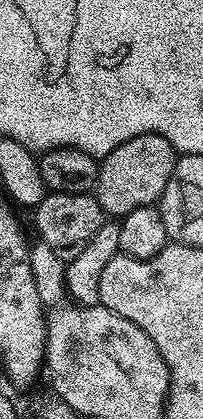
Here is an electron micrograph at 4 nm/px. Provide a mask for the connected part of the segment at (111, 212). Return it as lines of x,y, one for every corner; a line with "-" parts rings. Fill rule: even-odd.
155,133
131,137
131,141
123,141
119,149
111,149
111,153
100,160
95,188
97,200
106,216
120,217
131,213
131,209
154,206
160,200
163,189
167,189
167,181
171,181
178,158
179,153
171,141

